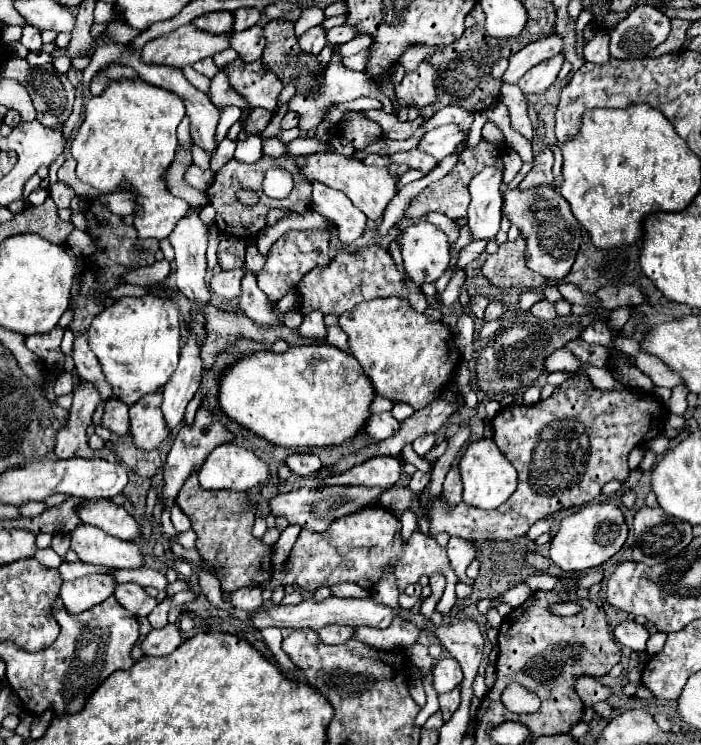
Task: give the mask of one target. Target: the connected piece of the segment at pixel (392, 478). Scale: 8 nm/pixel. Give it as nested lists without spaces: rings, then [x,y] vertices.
[[[373,457],[339,475],[325,479],[325,485],[363,485],[363,487],[391,487],[401,475],[401,457]]]

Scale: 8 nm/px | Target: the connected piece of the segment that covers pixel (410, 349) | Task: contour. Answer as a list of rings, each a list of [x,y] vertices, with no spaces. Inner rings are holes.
[[[399,297],[359,303],[355,311],[339,315],[339,327],[347,333],[349,351],[365,367],[377,395],[387,398],[392,395],[395,402],[409,403],[413,409],[423,409],[437,399],[439,387],[445,381],[443,377],[453,375],[459,363],[457,347],[449,327],[427,319],[423,313],[417,313]],[[437,375],[441,381],[435,379]]]

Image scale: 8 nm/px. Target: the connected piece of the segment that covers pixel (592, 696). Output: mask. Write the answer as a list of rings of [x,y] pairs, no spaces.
[[[579,677],[575,689],[587,707],[595,707],[595,703],[607,701],[611,697],[611,689],[593,677]]]

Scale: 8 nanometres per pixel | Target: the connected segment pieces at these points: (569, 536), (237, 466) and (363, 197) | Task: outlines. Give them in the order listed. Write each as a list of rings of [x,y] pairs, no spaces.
[[[589,503],[561,521],[561,527],[551,541],[549,559],[563,571],[585,571],[591,567],[599,567],[623,547],[627,533],[627,523],[619,505]]]
[[[235,443],[215,447],[199,471],[203,489],[247,491],[269,479],[269,467],[251,451]]]
[[[311,153],[305,159],[307,159],[307,165],[301,167],[301,171],[309,181],[317,179],[331,189],[343,191],[371,219],[375,215],[381,215],[381,211],[385,211],[389,201],[399,193],[397,189],[399,177],[391,175],[387,167],[367,167],[357,159],[347,159],[337,153]]]

